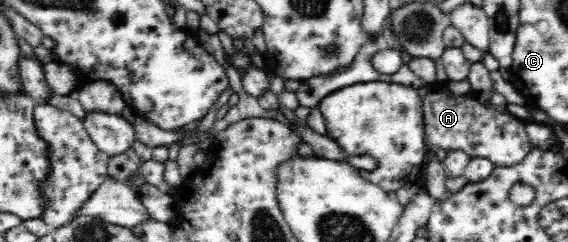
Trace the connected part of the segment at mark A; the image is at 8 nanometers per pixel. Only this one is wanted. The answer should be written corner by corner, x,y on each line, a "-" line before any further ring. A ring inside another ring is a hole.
430,90
423,97
421,120
424,123
424,148
428,153
436,155
443,149
445,152
462,151
471,159
486,157
497,167
515,167
526,160
534,147
526,131
526,121
512,116
506,111
493,109
491,105
482,105
476,101
473,94
456,95
450,90
436,93

